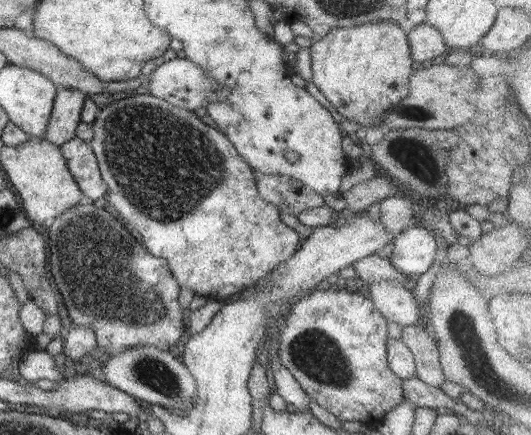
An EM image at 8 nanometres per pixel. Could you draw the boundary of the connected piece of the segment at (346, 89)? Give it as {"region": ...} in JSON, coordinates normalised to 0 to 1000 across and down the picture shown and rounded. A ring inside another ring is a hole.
{"region":[[[723,46],[631,64],[588,97],[582,113],[584,186],[646,276],[663,276],[678,292],[714,290],[723,260],[770,214],[770,184],[780,163],[772,154],[763,57]]]}

